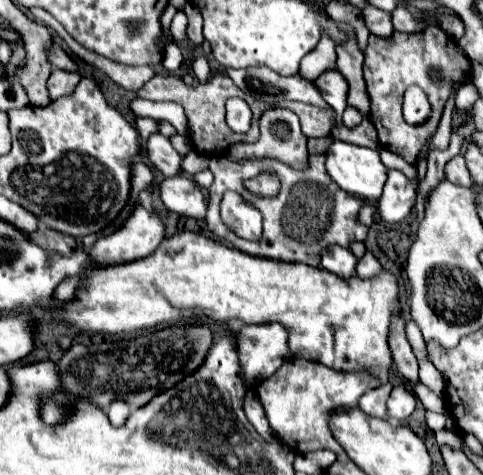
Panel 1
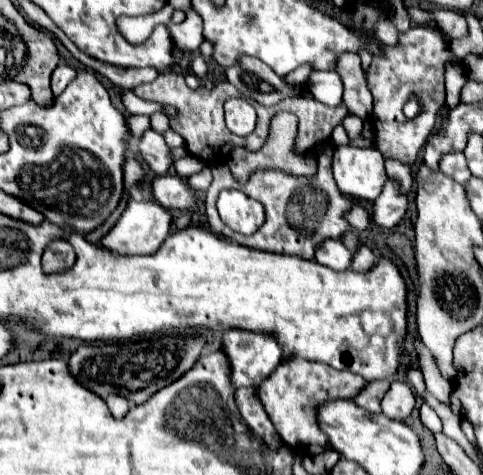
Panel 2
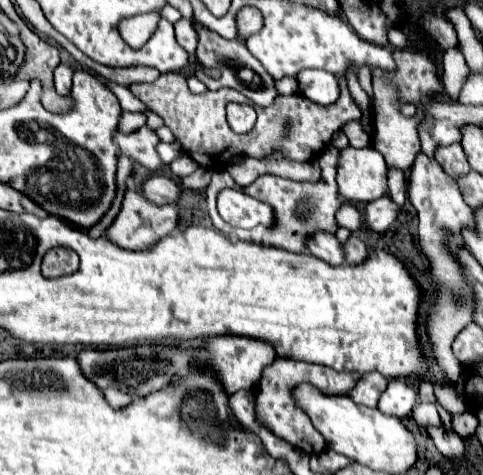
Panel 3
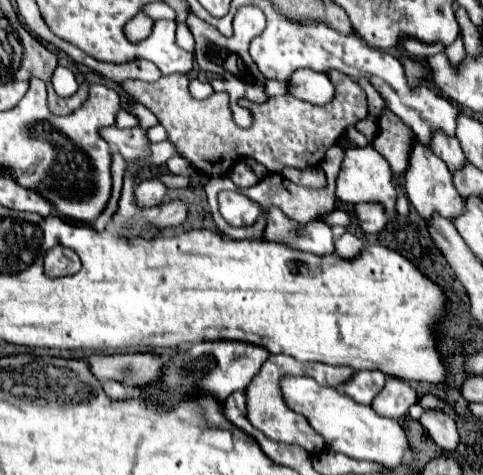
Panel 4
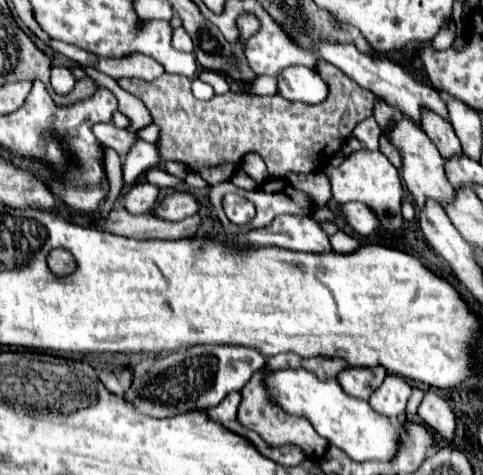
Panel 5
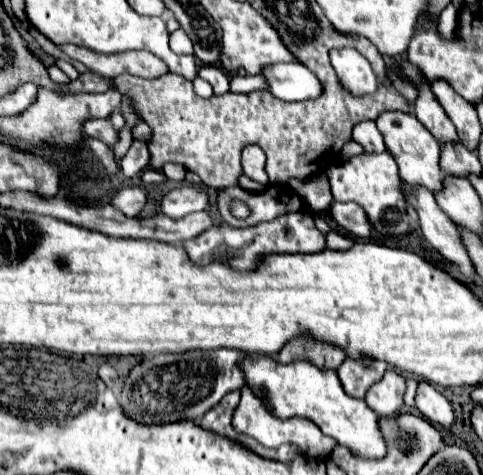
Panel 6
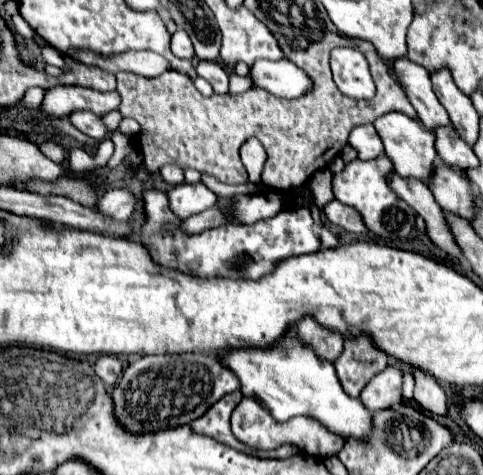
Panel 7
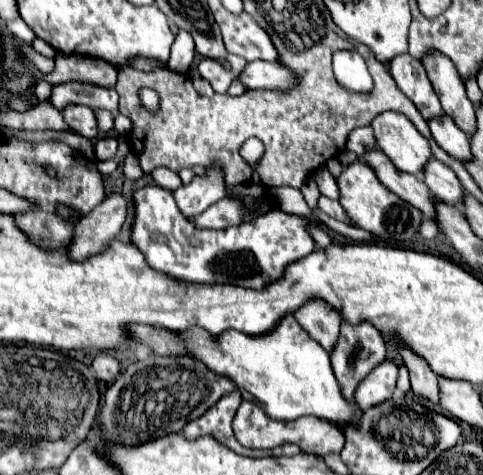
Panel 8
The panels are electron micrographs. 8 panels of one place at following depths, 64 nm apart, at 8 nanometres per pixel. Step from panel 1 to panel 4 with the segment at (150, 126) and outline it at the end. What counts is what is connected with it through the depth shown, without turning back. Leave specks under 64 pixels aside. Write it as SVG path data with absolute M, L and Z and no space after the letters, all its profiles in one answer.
M120 110L116 116L116 126L118 128L134 128L134 126L138 126L138 118L128 110Z

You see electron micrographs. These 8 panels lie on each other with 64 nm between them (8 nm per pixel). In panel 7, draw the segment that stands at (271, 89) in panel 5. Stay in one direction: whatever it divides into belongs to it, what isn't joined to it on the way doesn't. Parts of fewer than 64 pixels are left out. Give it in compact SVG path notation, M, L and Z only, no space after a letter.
M232 74L232 76L230 76L230 92L232 92L232 94L250 90L252 86L254 86L254 82L252 82L250 76L238 76L238 74Z

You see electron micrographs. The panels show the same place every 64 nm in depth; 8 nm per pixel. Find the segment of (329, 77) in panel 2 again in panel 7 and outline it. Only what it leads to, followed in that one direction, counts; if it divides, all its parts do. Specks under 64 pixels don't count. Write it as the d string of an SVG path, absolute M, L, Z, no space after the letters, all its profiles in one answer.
M258 60L252 66L250 76L256 86L268 90L278 98L288 98L288 100L300 98L314 88L310 76L290 60L278 60L278 62Z

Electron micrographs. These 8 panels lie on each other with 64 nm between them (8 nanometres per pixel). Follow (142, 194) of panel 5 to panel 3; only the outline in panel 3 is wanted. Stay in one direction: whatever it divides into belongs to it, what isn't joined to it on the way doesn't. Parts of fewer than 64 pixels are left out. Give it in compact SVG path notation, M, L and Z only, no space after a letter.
M152 176L144 182L144 196L154 204L178 204L180 184L168 176Z

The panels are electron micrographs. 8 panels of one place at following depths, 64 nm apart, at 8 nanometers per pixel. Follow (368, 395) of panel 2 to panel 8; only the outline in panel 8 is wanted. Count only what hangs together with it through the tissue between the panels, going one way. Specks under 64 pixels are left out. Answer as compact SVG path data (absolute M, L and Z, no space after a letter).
M362 322L358 326L342 324L340 340L338 340L330 360L332 360L332 368L334 368L334 374L338 378L344 398L354 400L354 392L356 392L358 384L372 372L372 368L376 368L376 364L382 364L386 360L386 342L384 342L382 334L368 322Z

